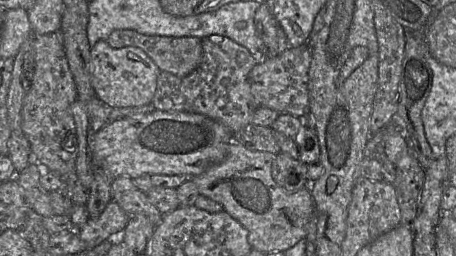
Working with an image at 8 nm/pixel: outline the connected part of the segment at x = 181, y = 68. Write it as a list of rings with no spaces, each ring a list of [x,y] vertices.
[[[129,29],[115,30],[106,39],[114,49],[138,47],[161,72],[177,77],[190,75],[200,65],[202,40],[197,37],[147,36]]]

